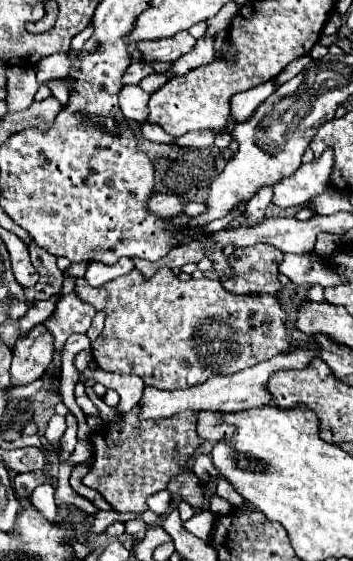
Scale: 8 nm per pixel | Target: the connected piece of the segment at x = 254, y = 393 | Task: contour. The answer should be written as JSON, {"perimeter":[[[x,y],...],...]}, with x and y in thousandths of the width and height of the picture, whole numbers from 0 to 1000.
{"perimeter":[[[827,620],[805,631],[788,631],[771,642],[754,642],[742,649],[725,649],[714,656],[697,656],[674,667],[657,670],[601,670],[595,677],[584,677],[567,688],[550,692],[527,692],[527,695],[442,695],[442,692],[414,692],[408,706],[402,706],[402,734],[397,745],[402,749],[453,749],[453,745],[482,745],[504,734],[521,731],[595,731],[595,734],[680,734],[680,731],[708,731],[708,727],[731,727],[731,724],[782,724],[776,713],[765,709],[765,695],[759,695],[759,677],[771,667],[782,667],[788,660],[856,660],[878,649],[878,642],[895,631],[878,620]]]}

